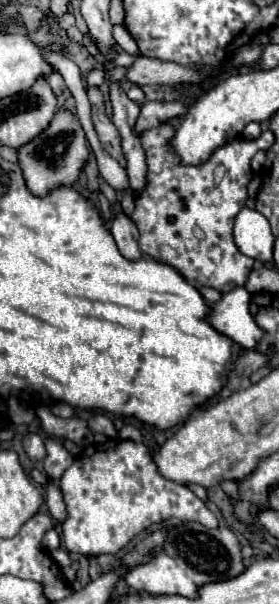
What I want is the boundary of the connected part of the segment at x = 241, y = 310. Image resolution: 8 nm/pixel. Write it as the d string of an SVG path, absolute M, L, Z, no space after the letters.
M234 287L224 293L220 301L210 303L210 313L206 321L222 335L232 339L244 349L256 349L262 339L262 329L256 325L248 311L250 295L244 287Z

